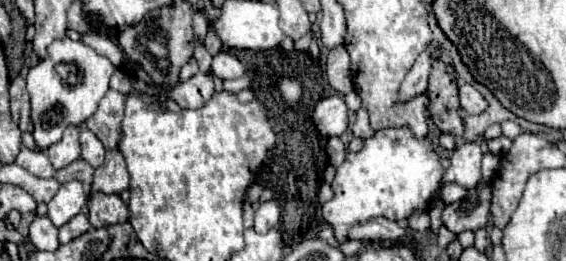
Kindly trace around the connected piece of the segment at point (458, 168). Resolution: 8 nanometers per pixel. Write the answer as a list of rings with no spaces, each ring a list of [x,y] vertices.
[[[467,142],[463,146],[457,146],[453,156],[449,158],[451,166],[445,170],[435,198],[439,198],[441,188],[451,182],[465,186],[465,188],[475,188],[481,178],[481,156],[483,154],[481,154],[481,148],[477,142]]]

